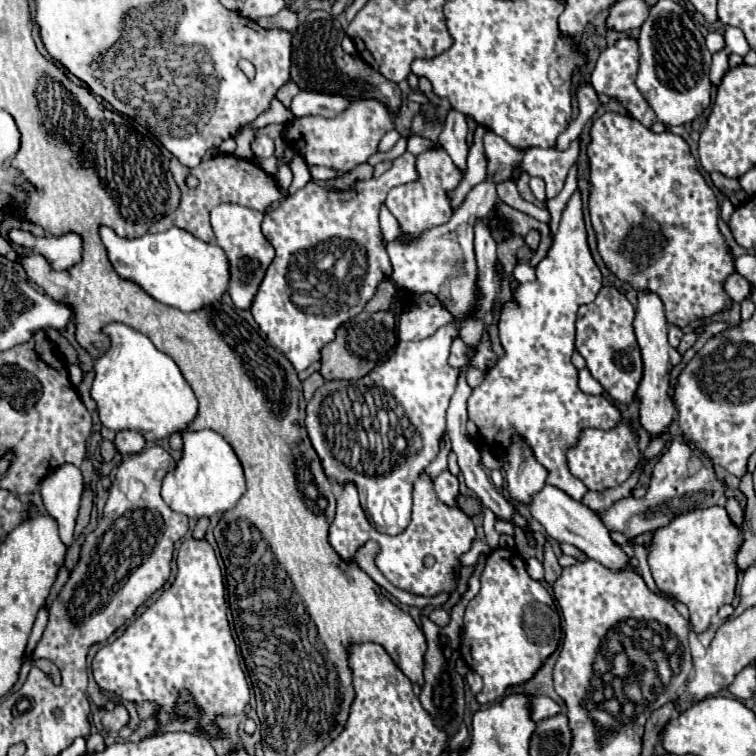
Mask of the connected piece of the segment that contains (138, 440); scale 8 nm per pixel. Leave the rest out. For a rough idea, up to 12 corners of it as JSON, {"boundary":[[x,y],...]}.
{"boundary":[[118,431],[112,443],[120,453],[138,453],[146,445],[136,431]]}

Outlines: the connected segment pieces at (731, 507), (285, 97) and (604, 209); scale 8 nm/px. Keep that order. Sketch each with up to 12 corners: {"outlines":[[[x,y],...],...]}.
{"outlines":[[[738,499],[724,503],[730,519],[742,523],[742,507]],[[290,79],[278,89],[278,97],[286,107],[300,87]],[[594,119],[590,219],[610,273],[680,329],[734,259],[686,141]]]}

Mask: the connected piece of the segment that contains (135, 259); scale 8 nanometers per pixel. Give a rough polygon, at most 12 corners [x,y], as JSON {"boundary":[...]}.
{"boundary":[[172,227],[100,235],[116,273],[180,311],[228,291],[218,245]]}

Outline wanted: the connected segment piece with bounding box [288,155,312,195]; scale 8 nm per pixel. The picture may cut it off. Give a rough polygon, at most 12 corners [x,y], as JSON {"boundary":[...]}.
{"boundary":[[300,155],[288,161],[294,181],[290,195],[312,181],[306,161]]}

